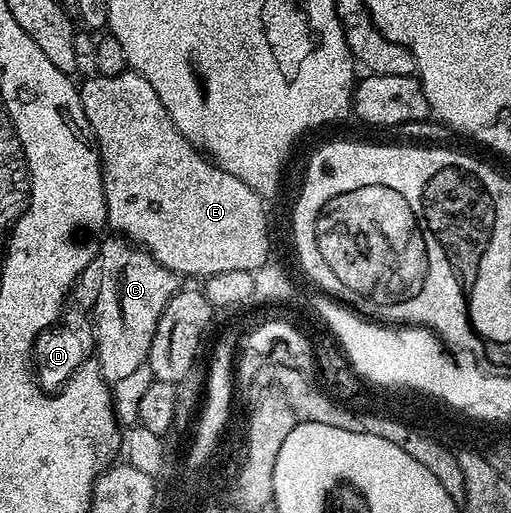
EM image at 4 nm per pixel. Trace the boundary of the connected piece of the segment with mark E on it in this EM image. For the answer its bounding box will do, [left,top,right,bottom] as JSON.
[80,70,271,276]

